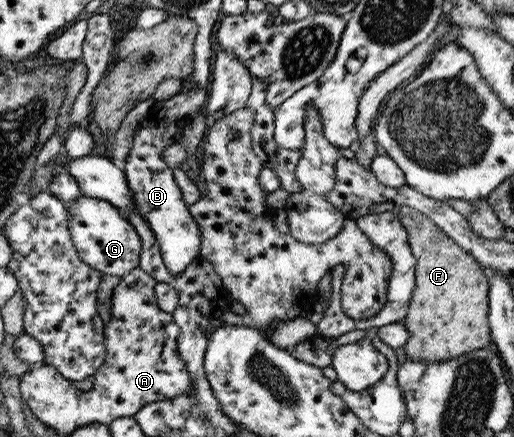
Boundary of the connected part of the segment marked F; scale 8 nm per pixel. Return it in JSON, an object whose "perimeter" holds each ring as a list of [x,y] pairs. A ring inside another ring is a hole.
{"perimeter":[[[402,205],[395,209],[398,220],[407,232],[408,244],[415,258],[415,286],[408,302],[402,325],[408,332],[402,358],[420,359],[426,363],[457,357],[471,350],[486,348],[491,342],[487,321],[488,277],[482,266],[460,248],[447,234],[444,234],[426,215],[412,207]]]}

